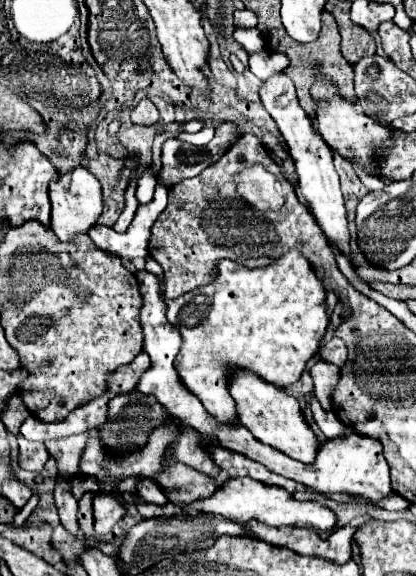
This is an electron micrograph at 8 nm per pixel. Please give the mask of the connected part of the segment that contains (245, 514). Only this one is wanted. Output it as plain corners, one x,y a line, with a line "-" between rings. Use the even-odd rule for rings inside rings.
229,478
223,482
211,496
207,498
197,498
189,504
191,510
195,512
205,512
205,514
221,514
231,522
249,522
249,520
259,520
267,526
307,526
313,530
329,532
335,528
335,514
325,508
319,502
299,502
293,496
289,496
283,488
277,486
267,486
261,484
253,478

